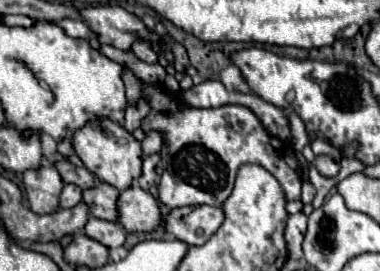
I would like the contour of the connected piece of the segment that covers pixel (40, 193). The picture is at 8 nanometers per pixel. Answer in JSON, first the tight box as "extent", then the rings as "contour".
{"extent":[24,165,64,215],"contour":[[[54,165],[24,171],[24,189],[34,213],[46,215],[58,209],[58,197],[64,183]]]}

